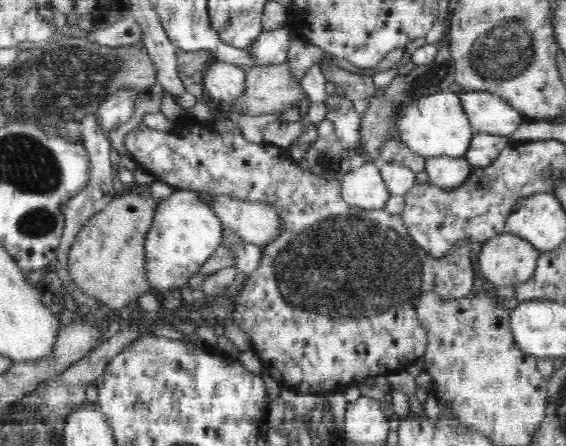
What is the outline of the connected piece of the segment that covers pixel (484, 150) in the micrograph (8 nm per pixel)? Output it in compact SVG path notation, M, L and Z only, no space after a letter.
M476 133L470 142L470 148L465 157L473 167L486 168L498 158L498 154L508 146L512 140L510 136L493 135L490 133Z

